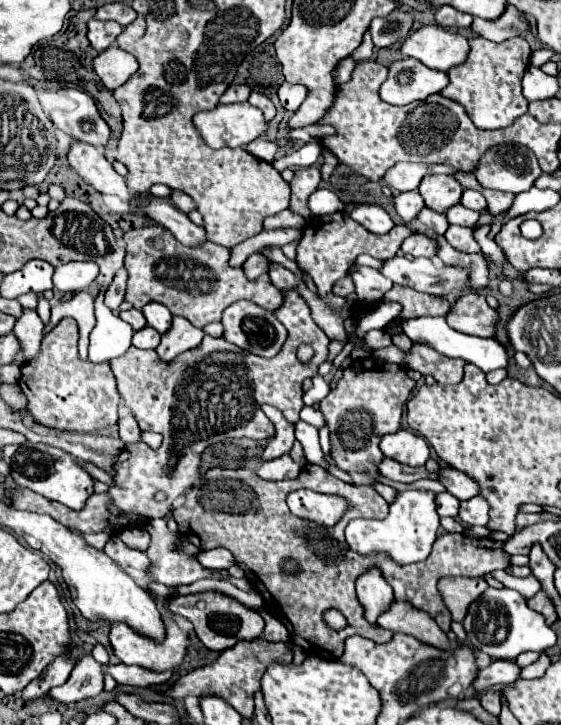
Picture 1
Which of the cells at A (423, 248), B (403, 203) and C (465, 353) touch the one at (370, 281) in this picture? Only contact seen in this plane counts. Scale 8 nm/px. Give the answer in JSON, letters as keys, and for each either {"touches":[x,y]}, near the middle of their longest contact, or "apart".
{"A":"apart","B":"apart","C":"apart"}

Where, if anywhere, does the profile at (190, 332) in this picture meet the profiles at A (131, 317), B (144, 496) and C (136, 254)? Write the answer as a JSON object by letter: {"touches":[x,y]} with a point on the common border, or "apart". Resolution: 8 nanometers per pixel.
{"A":"apart","B":{"touches":[178,355]},"C":{"touches":[189,321]}}

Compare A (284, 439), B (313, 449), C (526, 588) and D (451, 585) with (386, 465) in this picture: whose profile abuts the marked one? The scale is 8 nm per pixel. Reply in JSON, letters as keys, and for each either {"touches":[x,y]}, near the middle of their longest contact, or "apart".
{"A":"apart","B":"apart","C":"apart","D":"apart"}

